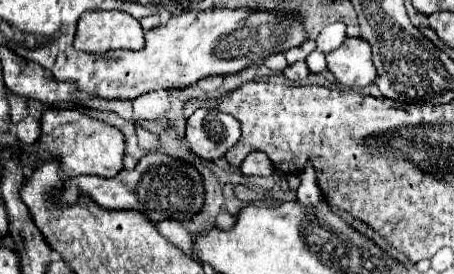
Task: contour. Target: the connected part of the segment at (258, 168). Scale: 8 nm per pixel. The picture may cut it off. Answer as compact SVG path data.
M250 152L246 156L246 160L242 162L240 170L246 176L270 176L270 174L274 174L272 162L268 160L268 156L264 156L264 152Z

